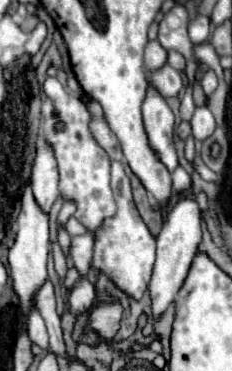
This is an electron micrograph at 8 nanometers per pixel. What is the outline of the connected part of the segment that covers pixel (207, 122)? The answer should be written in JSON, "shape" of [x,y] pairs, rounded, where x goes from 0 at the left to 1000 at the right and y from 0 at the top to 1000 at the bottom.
{"shape":[[[849,288],[832,305],[832,321],[823,321],[823,348],[832,348],[832,369],[849,380],[892,375],[927,353],[918,305],[892,288]]]}

